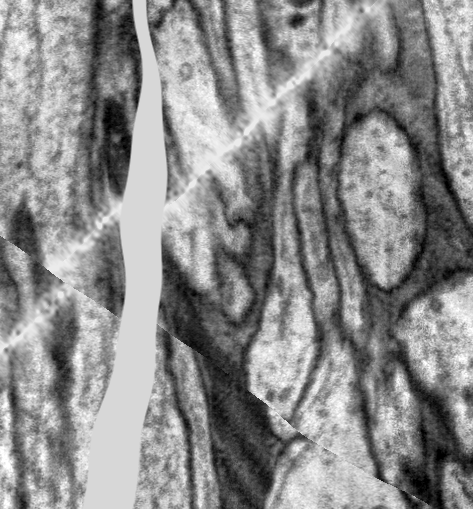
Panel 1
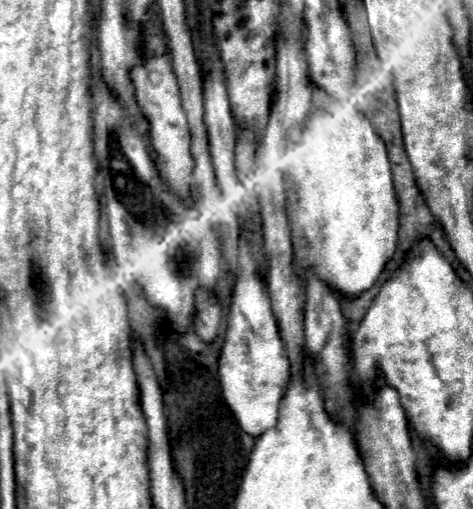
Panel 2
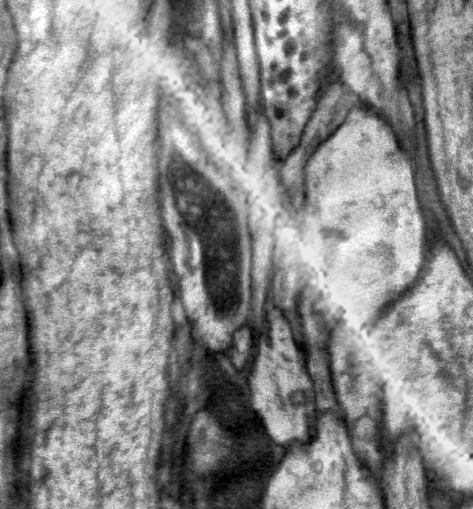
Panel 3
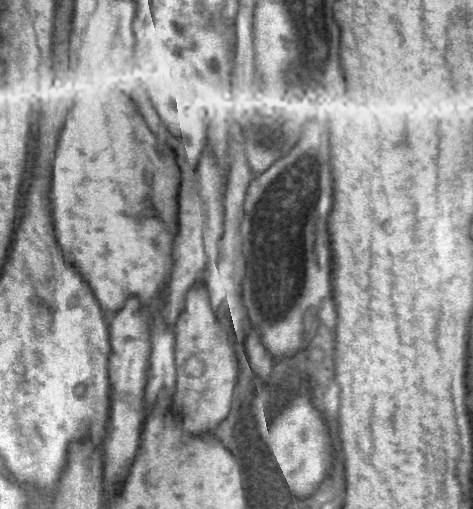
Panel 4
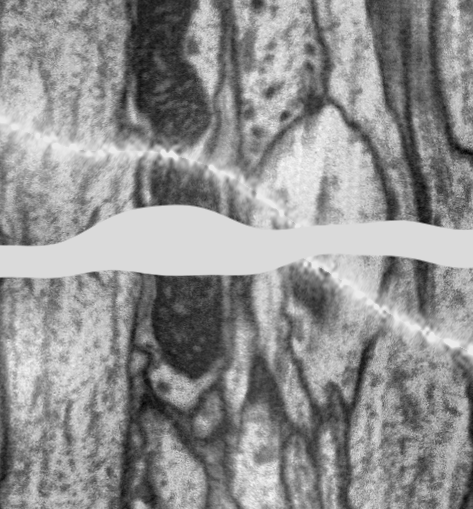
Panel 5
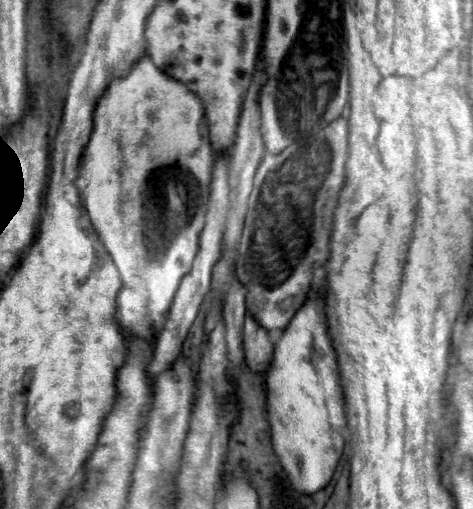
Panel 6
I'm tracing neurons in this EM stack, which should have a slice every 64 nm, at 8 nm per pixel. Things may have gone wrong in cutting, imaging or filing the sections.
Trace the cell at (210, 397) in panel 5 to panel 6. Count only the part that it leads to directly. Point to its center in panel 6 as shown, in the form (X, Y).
(257, 343)

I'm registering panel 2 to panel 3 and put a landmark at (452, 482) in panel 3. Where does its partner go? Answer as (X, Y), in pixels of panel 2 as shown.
(441, 461)

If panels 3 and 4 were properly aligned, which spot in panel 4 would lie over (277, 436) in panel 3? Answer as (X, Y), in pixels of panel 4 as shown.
(223, 407)

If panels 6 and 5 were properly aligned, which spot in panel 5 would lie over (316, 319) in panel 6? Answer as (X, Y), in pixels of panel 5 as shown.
(141, 410)

